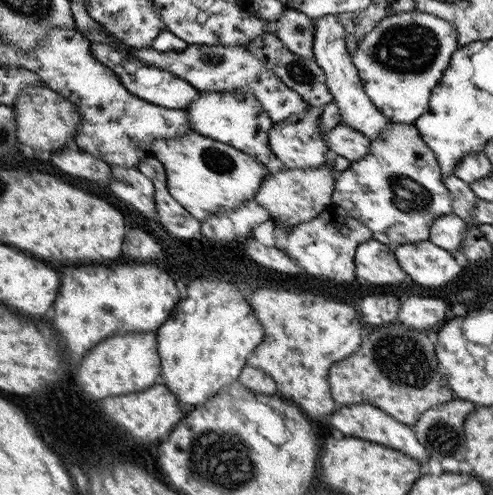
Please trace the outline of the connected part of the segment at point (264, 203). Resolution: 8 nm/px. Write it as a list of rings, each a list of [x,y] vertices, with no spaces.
[[[331,151],[326,161],[317,168],[286,169],[283,167],[276,172],[267,173],[260,182],[258,191],[254,194],[254,201],[259,203],[263,210],[268,212],[267,218],[275,224],[289,230],[303,222],[311,222],[312,218],[321,211],[330,208],[330,196],[334,191],[334,172],[332,161],[335,154]]]

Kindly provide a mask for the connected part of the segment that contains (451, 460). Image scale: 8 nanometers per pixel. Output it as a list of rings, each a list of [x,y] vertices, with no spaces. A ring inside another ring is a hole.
[[[451,400],[445,404],[431,406],[425,410],[414,424],[414,435],[423,445],[429,457],[437,462],[437,466],[425,466],[421,468],[421,474],[441,474],[441,473],[459,473],[465,470],[464,452],[465,445],[463,440],[463,421],[466,414],[473,412],[476,406],[472,402],[464,400]]]

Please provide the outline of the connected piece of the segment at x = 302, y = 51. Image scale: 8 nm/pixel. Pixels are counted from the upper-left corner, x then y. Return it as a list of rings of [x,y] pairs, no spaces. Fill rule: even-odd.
[[[284,9],[272,24],[272,29],[285,48],[314,62],[311,48],[313,21],[313,18],[301,14],[299,11]]]

